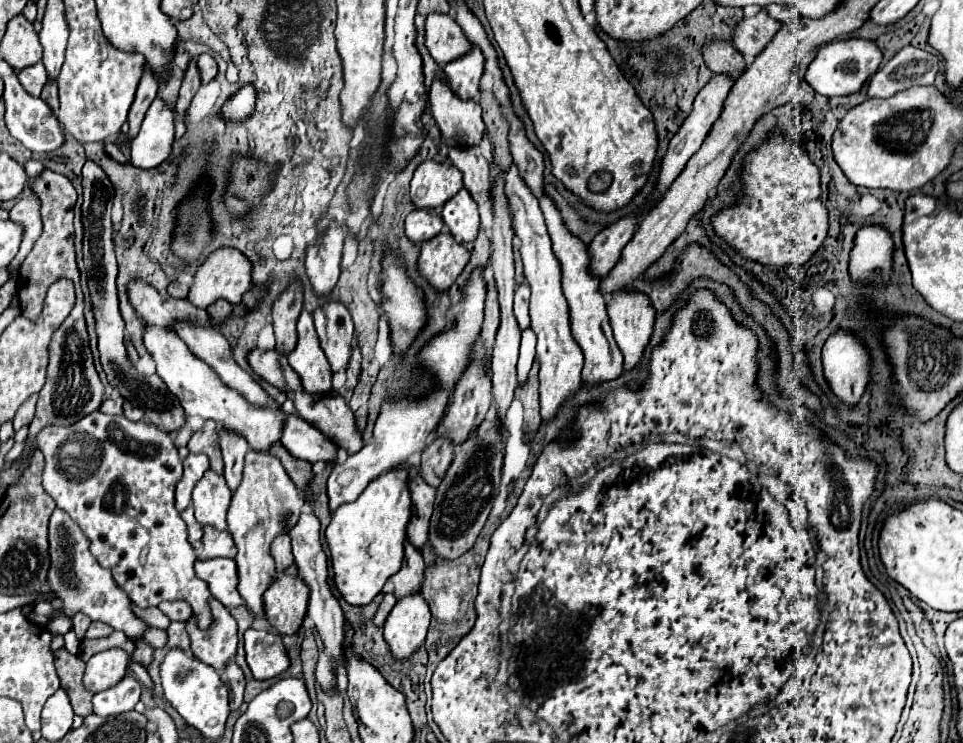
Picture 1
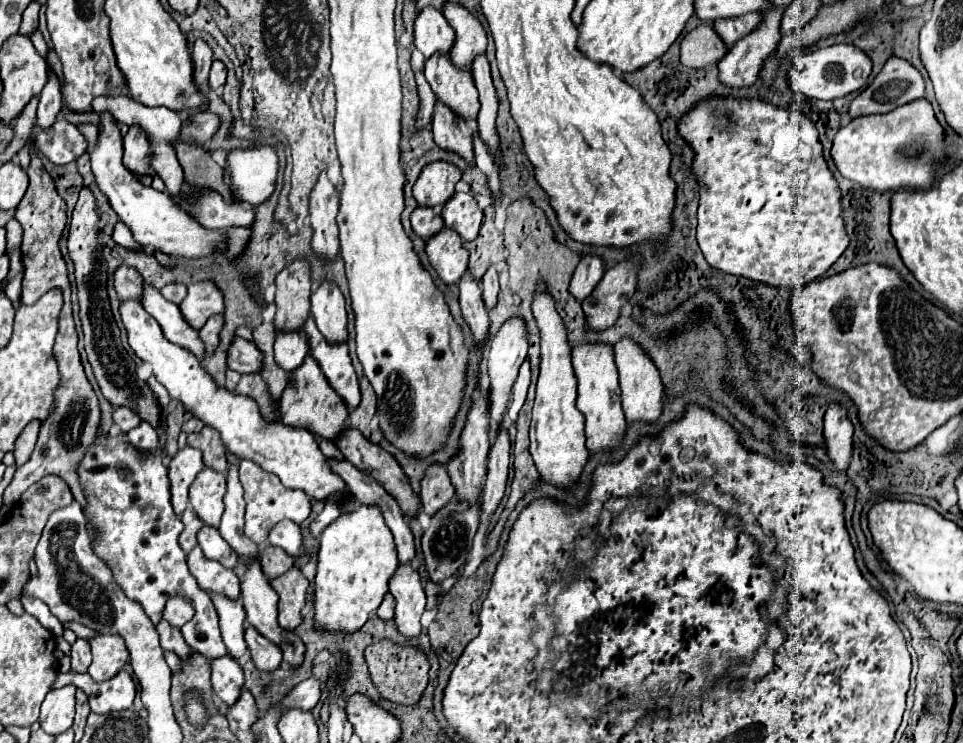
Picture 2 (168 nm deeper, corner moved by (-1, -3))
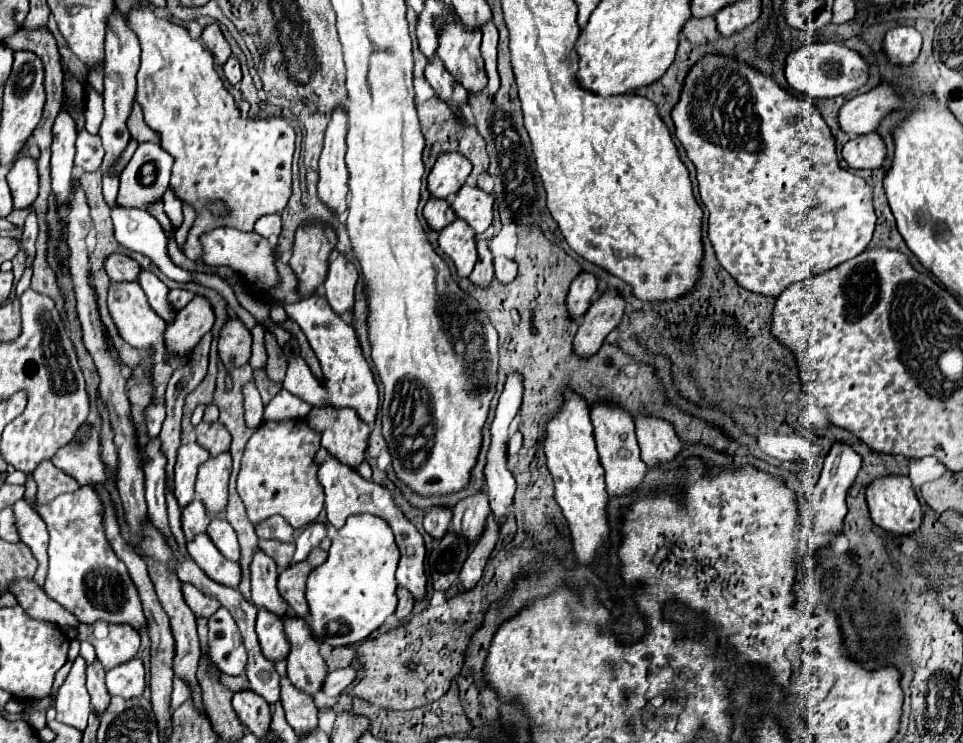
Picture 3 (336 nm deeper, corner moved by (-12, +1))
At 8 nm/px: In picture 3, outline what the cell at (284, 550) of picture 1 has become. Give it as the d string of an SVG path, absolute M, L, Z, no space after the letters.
M259 540L259 548L263 548L263 552L275 560L279 570L289 566L295 550L291 542L279 542L279 540Z

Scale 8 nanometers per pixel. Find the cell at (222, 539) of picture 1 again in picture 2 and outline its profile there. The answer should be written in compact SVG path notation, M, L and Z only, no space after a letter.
M202 526L202 530L198 532L198 546L202 548L204 556L208 560L216 560L220 564L224 564L226 568L234 568L238 564L238 556L236 552L230 548L230 544L220 536L218 528L212 526Z

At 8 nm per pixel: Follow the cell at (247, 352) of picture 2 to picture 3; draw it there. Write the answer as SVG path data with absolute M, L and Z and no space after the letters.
M229 318L219 334L219 358L225 368L243 366L251 356L251 332L243 326L239 318Z

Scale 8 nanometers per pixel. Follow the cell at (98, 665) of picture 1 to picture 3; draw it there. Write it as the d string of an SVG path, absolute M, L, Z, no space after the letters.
M93 622L91 626L77 626L77 640L89 640L95 648L97 660L105 670L111 670L131 660L139 650L139 632L129 624Z

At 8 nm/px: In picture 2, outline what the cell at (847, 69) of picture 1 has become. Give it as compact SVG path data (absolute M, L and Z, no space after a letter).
M836 44L818 48L808 54L800 54L794 58L790 70L788 70L788 82L790 86L808 96L808 98L820 98L820 100L834 100L848 96L850 92L862 90L872 74L872 60L856 46L852 44Z

